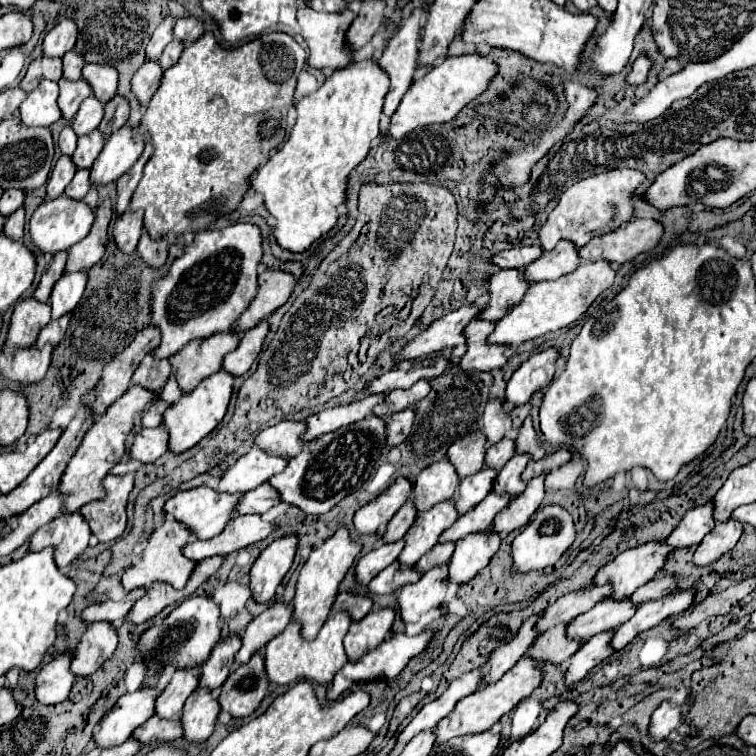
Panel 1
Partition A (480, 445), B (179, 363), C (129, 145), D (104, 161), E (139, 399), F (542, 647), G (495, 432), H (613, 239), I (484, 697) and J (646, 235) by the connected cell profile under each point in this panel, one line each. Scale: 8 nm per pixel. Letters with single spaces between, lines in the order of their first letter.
A
B
C D
E
F
G
H J
I

